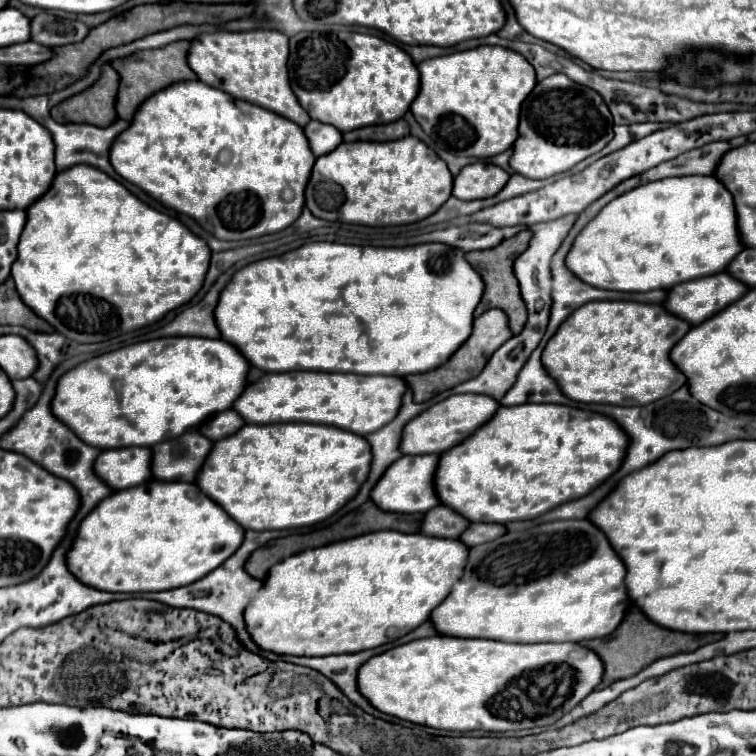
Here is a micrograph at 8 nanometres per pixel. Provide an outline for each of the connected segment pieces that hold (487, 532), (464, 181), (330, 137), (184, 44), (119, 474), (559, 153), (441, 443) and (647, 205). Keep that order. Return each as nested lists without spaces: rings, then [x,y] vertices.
[[[470,524],[468,530],[460,536],[460,540],[466,546],[478,546],[484,544],[486,540],[496,540],[498,536],[506,534],[506,526],[502,524]]]
[[[474,162],[460,170],[460,174],[454,178],[454,196],[460,200],[476,200],[476,198],[490,198],[498,194],[510,174],[502,170],[500,166],[488,164],[488,162]]]
[[[310,120],[304,126],[304,132],[306,132],[306,138],[310,142],[314,156],[322,156],[326,152],[332,152],[342,142],[342,134],[334,126],[318,122],[318,120]]]
[[[178,40],[172,44],[166,44],[162,48],[154,48],[154,50],[142,50],[142,52],[134,52],[130,56],[124,58],[116,58],[112,60],[112,68],[120,74],[120,88],[118,88],[118,100],[116,100],[116,112],[118,118],[122,120],[130,120],[132,114],[136,112],[136,108],[154,92],[178,82],[178,80],[196,80],[196,74],[192,72],[192,68],[186,62],[186,54],[188,54],[190,42],[188,40]]]
[[[150,448],[104,450],[94,464],[96,474],[112,488],[132,488],[150,480]]]
[[[552,74],[550,78],[544,78],[542,82],[538,82],[534,86],[534,90],[528,94],[528,98],[522,102],[518,140],[512,146],[510,168],[514,172],[518,172],[522,176],[530,176],[530,178],[550,178],[554,174],[566,172],[574,164],[584,160],[586,156],[600,152],[614,136],[612,126],[614,126],[612,114],[598,92],[572,82],[564,74]]]
[[[456,394],[450,396],[428,410],[424,410],[420,416],[410,420],[402,432],[400,450],[402,454],[442,454],[462,440],[466,436],[474,434],[482,424],[490,422],[492,416],[498,412],[500,402],[492,396],[478,396],[478,394]]]
[[[682,176],[646,182],[612,200],[586,224],[566,258],[568,268],[586,284],[618,292],[670,290],[672,286],[726,270],[726,264],[744,248],[738,240],[738,218],[734,200],[716,176]]]

